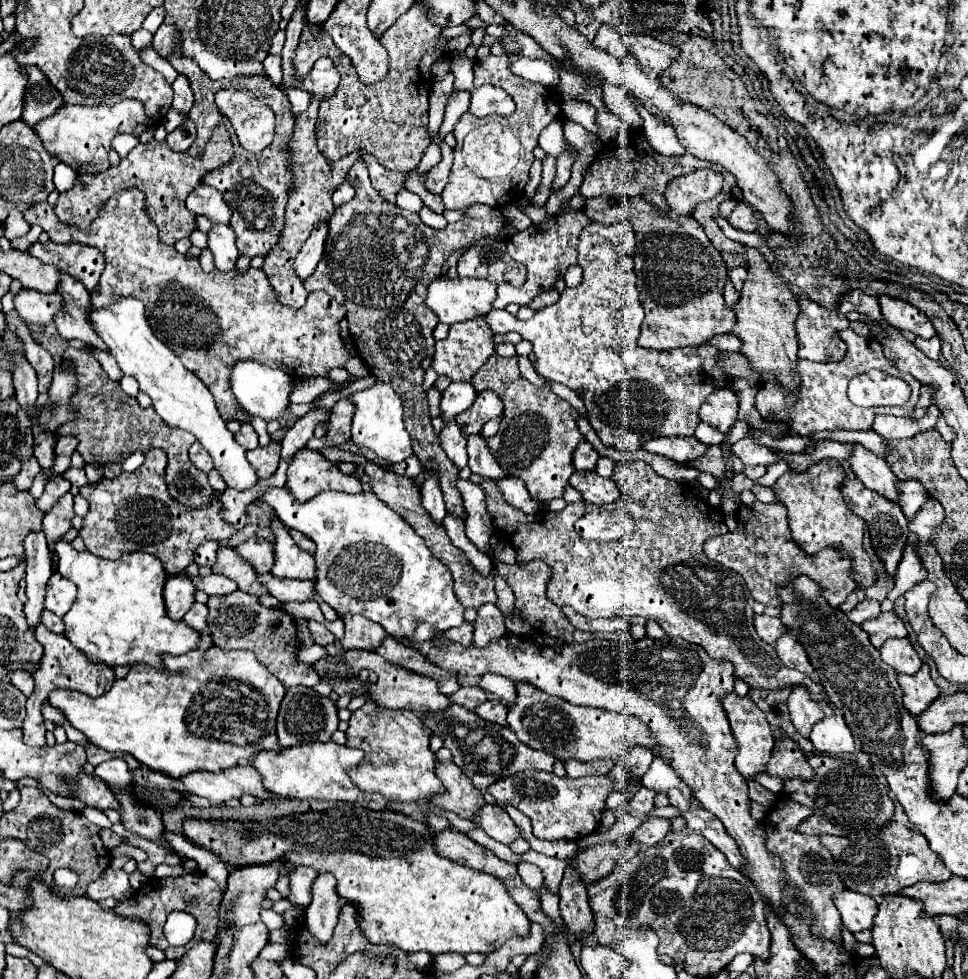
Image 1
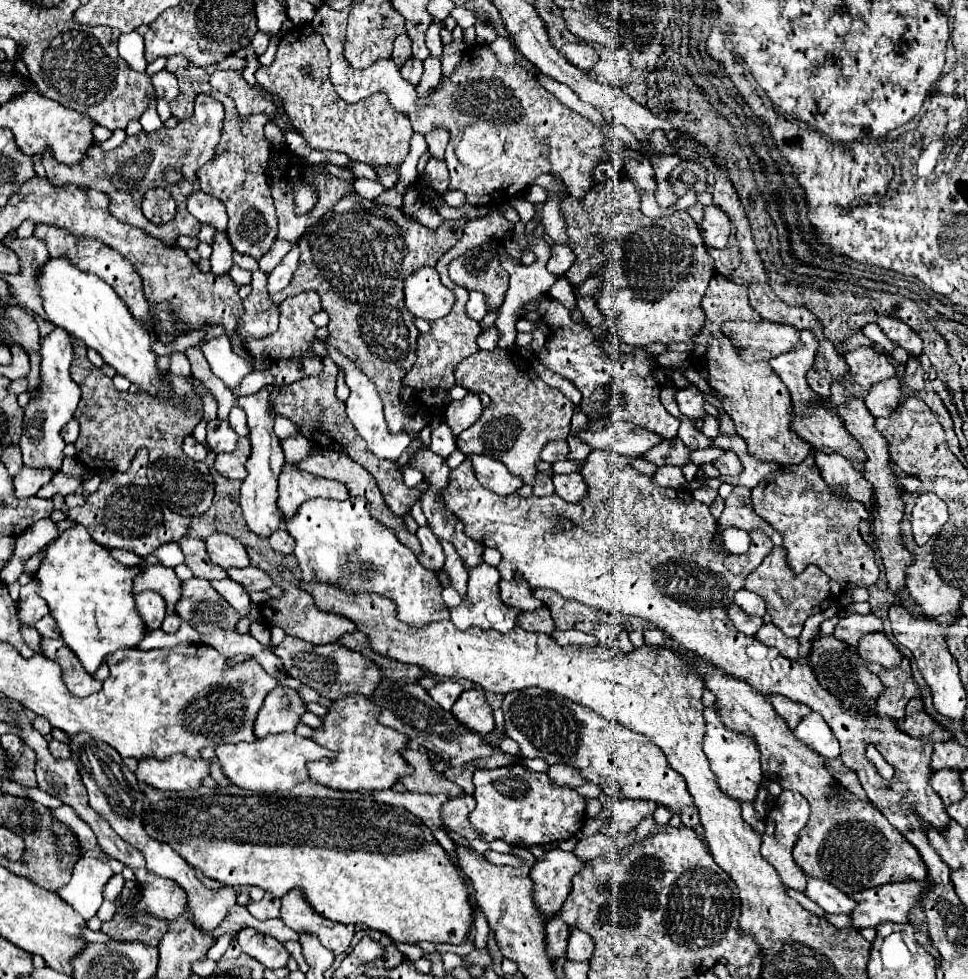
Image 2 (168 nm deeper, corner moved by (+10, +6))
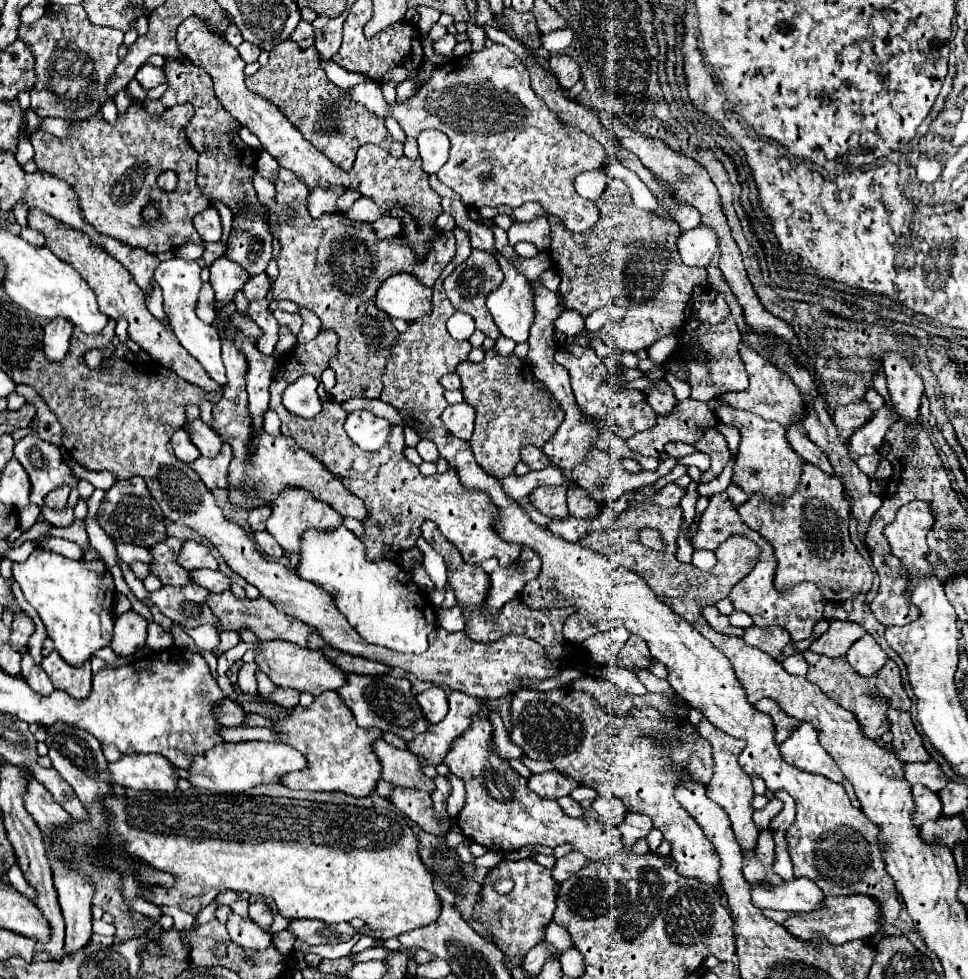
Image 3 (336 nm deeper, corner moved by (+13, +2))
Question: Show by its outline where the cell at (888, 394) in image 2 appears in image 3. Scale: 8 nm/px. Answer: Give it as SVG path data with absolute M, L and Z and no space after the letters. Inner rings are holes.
M857 401L857 403L851 403L851 405L843 405L843 407L837 407L831 415L835 427L839 431L855 431L859 429L859 425L865 425L869 419L871 419L871 411L869 411L869 405L867 401Z

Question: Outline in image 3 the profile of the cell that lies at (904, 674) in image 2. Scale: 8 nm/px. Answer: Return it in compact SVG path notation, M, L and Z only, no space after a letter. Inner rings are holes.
M805 651L803 657L809 663L805 679L815 683L831 701L835 701L841 707L845 707L851 713L855 713L855 719L859 721L861 733L865 737L879 739L883 733L889 731L887 729L887 717L885 717L889 707L895 707L899 711L909 711L909 707L911 707L911 701L905 695L905 689L901 685L899 667L891 659L873 677L863 677L863 675L855 673L851 669L851 665L847 665L845 657L841 657L841 659L827 659L827 657L819 657L817 653L811 653L811 651Z

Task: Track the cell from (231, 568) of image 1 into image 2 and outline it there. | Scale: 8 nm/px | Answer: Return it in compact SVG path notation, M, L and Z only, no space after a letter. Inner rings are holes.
M184 537L180 541L182 551L186 555L186 565L192 569L194 577L202 577L202 579L226 579L228 573L226 569L222 569L220 565L214 565L206 553L206 543L200 539L192 539L192 537Z

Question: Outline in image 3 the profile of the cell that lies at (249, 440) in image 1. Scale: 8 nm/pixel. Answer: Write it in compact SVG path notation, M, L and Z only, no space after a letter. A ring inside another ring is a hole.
M201 419L185 421L183 427L189 431L193 445L199 449L199 453L203 457L215 457L219 453L223 441L219 441L219 437L215 437L215 433L211 433L211 427L205 425Z

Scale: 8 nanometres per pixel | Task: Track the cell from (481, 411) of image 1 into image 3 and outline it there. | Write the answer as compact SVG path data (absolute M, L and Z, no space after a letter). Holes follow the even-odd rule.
M465 401L457 405L447 405L447 409L441 413L441 421L453 437L469 441L475 425L475 409Z

